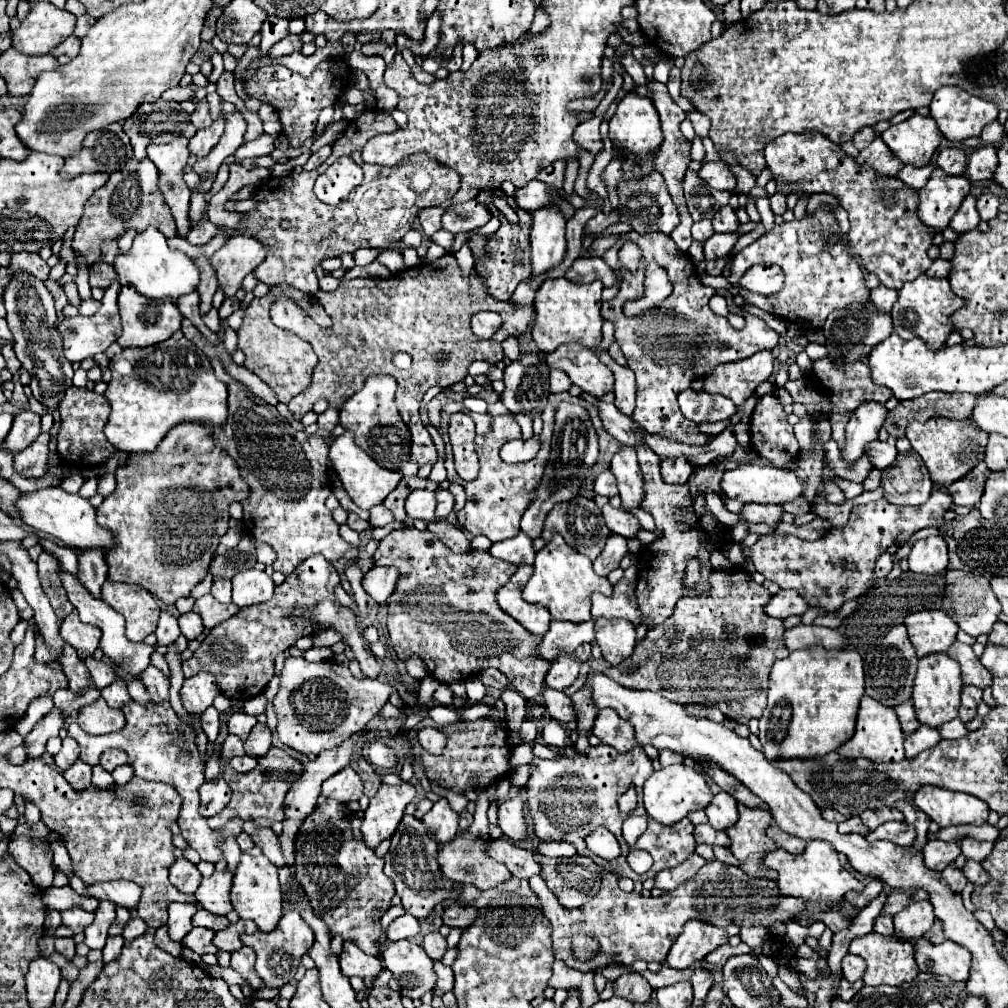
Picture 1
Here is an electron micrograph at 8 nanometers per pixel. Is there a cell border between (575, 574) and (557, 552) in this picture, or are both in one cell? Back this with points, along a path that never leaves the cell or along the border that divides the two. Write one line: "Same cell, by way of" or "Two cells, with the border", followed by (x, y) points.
Same cell, by way of (563, 565)

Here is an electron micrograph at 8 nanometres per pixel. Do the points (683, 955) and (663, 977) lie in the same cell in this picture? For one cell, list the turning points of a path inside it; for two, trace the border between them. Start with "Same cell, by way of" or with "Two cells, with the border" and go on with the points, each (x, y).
Two cells, with the border (665, 964), (670, 965), (670, 967), (675, 967), (676, 969), (685, 969), (686, 967), (692, 965), (692, 963), (695, 963), (699, 960), (703, 960)

